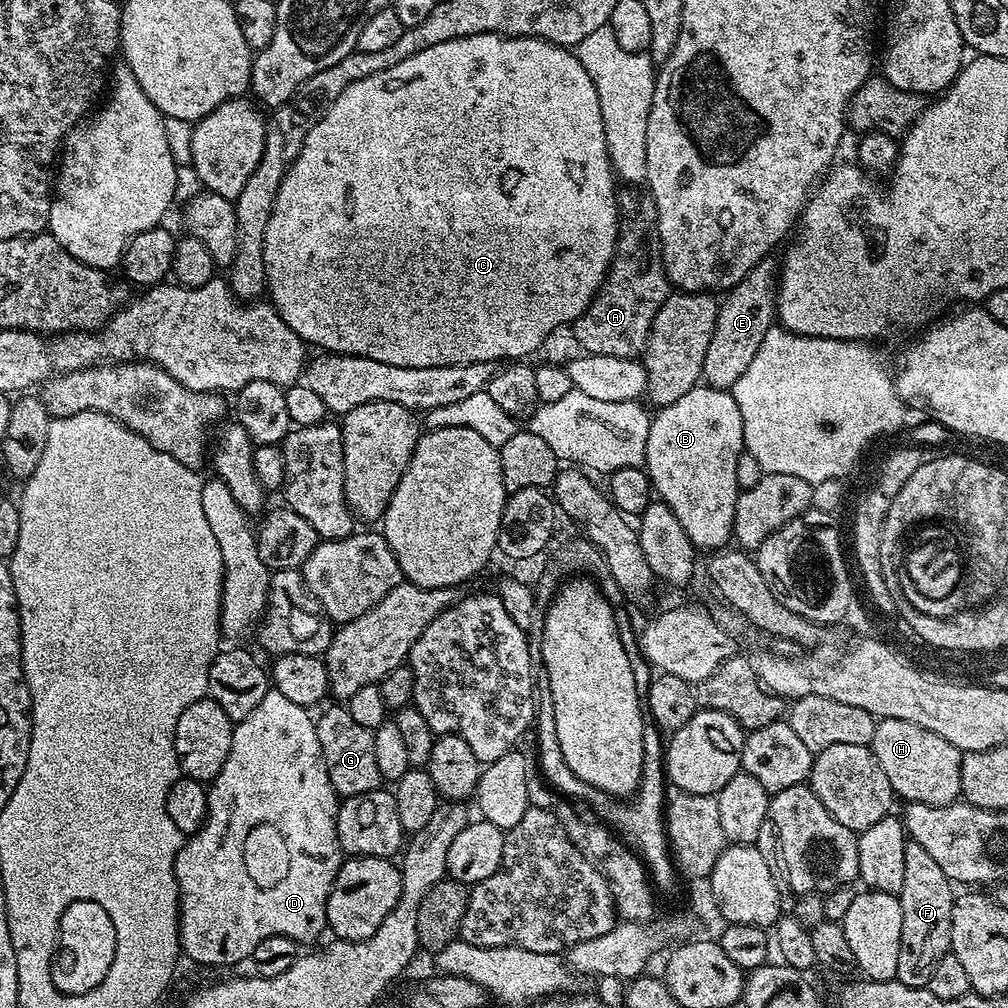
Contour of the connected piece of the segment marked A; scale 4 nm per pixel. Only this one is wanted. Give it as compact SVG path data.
M624 186L619 189L620 237L616 240L616 249L604 276L604 283L596 292L596 297L590 302L586 311L576 319L579 328L577 336L587 344L590 354L610 354L614 358L636 358L641 355L648 341L654 318L666 302L670 294L668 275L664 269L664 260L660 256L660 235L656 229L656 203L652 201L647 191L636 186Z

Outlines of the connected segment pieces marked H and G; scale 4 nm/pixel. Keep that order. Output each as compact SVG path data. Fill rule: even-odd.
M880 720L870 747L878 758L878 766L882 766L886 778L890 778L893 793L899 799L901 796L901 801L941 808L961 799L962 753L959 748L946 742L946 738L938 738L938 734L914 722Z
M325 707L325 712L316 720L318 746L322 746L326 774L330 774L330 782L337 797L347 798L375 792L381 787L382 781L378 774L378 761L374 758L373 729L354 722L354 717L349 714L347 707L336 707L340 708Z

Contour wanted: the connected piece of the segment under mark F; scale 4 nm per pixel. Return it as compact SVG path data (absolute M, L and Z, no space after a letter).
M908 841L906 846L906 871L902 890L898 893L902 906L902 946L898 950L896 979L906 986L927 988L934 966L951 949L950 918L954 899L953 881L942 874L942 866L930 858L930 853L918 842Z

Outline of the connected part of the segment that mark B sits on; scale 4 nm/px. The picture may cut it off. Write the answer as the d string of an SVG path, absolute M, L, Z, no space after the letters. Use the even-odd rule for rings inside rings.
M697 386L651 417L644 468L652 480L653 493L674 510L678 522L682 522L682 530L686 530L686 538L690 538L697 550L723 549L729 543L727 540L733 539L736 497L742 491L738 486L738 458L743 451L742 410L738 410L738 402L734 402L731 391Z

